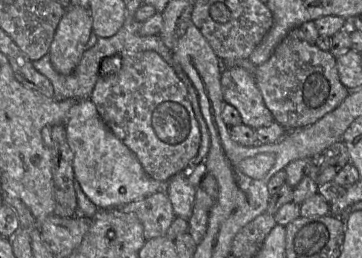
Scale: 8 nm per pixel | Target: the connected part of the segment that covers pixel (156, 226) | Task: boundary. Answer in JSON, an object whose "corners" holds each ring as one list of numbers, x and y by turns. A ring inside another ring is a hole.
{"corners":[[157,192,115,208,134,213,143,225,145,239,166,236,176,214,165,192]]}

